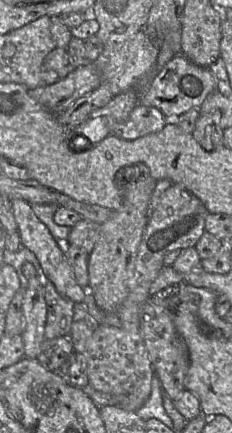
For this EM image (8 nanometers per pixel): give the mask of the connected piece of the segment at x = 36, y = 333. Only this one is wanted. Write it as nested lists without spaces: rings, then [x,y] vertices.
[[[38,275],[27,279],[28,286],[24,290],[23,314],[25,327],[22,332],[25,357],[37,359],[45,338],[47,305],[44,298],[44,286]]]

